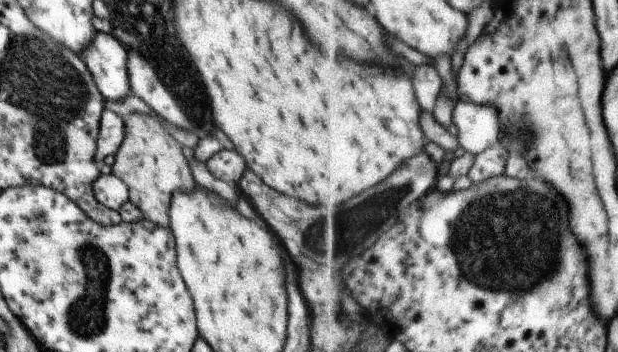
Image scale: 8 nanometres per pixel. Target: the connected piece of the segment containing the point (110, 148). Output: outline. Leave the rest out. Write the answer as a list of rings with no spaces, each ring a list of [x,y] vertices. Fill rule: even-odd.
[[[105,107],[101,113],[99,123],[96,161],[100,163],[100,160],[103,160],[108,155],[115,156],[124,141],[124,137],[124,118]]]

